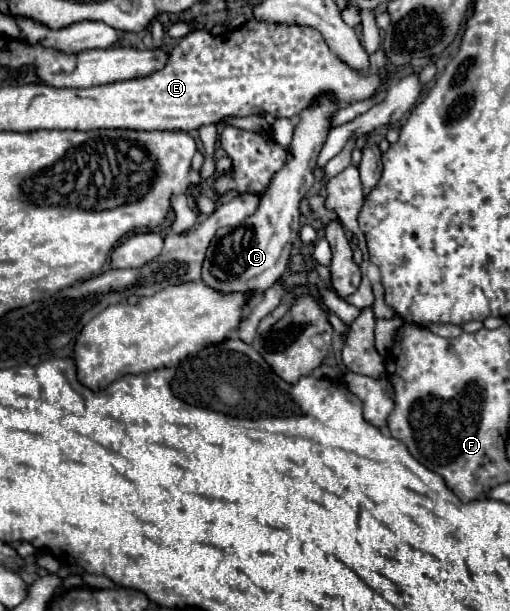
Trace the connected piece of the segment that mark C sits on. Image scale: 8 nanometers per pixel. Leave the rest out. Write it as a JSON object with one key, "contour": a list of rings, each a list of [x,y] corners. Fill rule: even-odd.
{"contour":[[[325,94],[325,96],[319,96],[309,108],[305,108],[299,114],[301,120],[293,132],[293,142],[291,142],[293,158],[289,158],[285,168],[273,176],[271,184],[267,186],[267,190],[261,196],[261,204],[253,216],[245,218],[239,226],[225,226],[225,228],[217,230],[217,236],[211,242],[207,256],[205,256],[205,262],[203,262],[203,282],[205,284],[209,284],[211,288],[215,288],[219,292],[251,292],[253,298],[257,298],[283,276],[283,272],[287,270],[287,262],[291,258],[291,246],[293,246],[293,242],[299,234],[299,228],[301,228],[299,226],[299,202],[315,182],[313,164],[315,164],[317,154],[325,142],[325,136],[329,132],[329,118],[335,110],[337,110],[337,104],[335,104],[333,96]]]}

